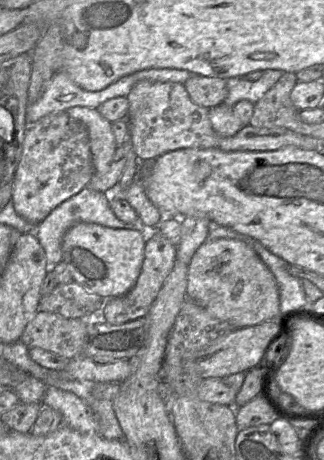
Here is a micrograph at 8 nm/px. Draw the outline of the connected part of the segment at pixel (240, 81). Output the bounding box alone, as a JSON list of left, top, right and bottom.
[223,70,283,107]

